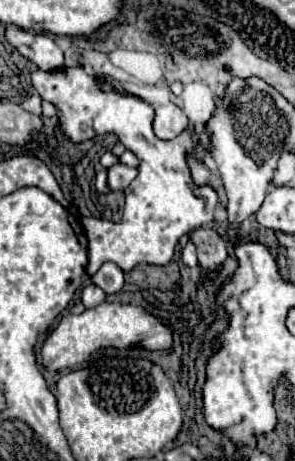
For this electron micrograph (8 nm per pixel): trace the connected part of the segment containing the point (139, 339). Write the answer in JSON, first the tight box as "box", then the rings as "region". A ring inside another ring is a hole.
{"box":[41,302,175,372],"region":[[[103,302],[91,310],[85,310],[79,316],[73,314],[63,316],[61,324],[49,330],[49,336],[41,346],[43,366],[49,372],[73,368],[77,364],[83,364],[93,352],[101,348],[117,348],[117,350],[143,348],[147,352],[167,352],[173,348],[173,334],[175,332],[169,324],[163,324],[161,318],[149,314],[141,306]]]}

